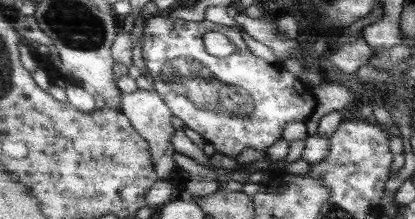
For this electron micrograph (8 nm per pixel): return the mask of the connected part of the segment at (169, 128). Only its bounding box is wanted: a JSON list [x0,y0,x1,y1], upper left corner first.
[122,85,179,182]

